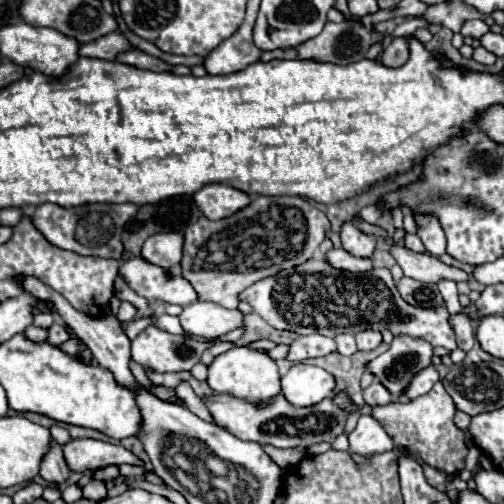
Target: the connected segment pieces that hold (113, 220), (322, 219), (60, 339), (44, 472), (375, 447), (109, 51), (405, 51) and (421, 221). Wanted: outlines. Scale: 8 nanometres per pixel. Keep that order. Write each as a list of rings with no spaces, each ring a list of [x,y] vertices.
[[[43,204],[35,208],[33,224],[35,228],[55,246],[63,250],[73,250],[83,256],[101,256],[121,260],[123,244],[121,232],[123,224],[137,212],[135,204],[87,204],[79,208],[63,208],[57,204]]]
[[[255,196],[249,206],[239,210],[237,214],[223,218],[223,220],[209,220],[199,218],[195,224],[185,228],[183,232],[183,276],[199,290],[201,300],[211,300],[221,304],[223,308],[237,310],[237,294],[239,290],[245,290],[253,282],[275,276],[279,270],[295,268],[307,260],[311,260],[327,232],[331,230],[329,218],[311,206],[301,196]]]
[[[57,320],[57,322],[55,322],[53,326],[49,326],[49,330],[47,330],[47,342],[53,344],[53,346],[57,346],[57,344],[63,344],[65,340],[69,340],[69,334],[67,334],[63,322]]]
[[[55,440],[49,442],[49,450],[41,460],[41,478],[51,484],[63,484],[71,470],[67,470],[67,462],[63,462],[63,448]]]
[[[361,414],[357,428],[349,434],[349,452],[355,456],[373,456],[393,448],[395,444],[383,426],[379,426],[369,414]]]
[[[119,32],[105,34],[103,38],[97,38],[93,42],[81,44],[79,46],[79,56],[89,56],[89,58],[103,58],[103,60],[115,60],[115,56],[123,50],[129,50],[127,38],[123,38]]]
[[[395,38],[387,44],[387,48],[383,50],[383,56],[381,56],[381,62],[383,66],[389,66],[389,68],[399,68],[403,66],[407,60],[409,60],[409,48],[407,48],[407,38]]]
[[[415,214],[415,220],[417,220],[417,236],[421,236],[425,250],[431,252],[433,256],[445,254],[445,234],[443,228],[439,226],[439,220],[423,214]]]

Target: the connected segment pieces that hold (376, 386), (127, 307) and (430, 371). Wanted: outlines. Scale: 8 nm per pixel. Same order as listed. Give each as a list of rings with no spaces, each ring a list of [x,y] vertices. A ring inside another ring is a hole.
[[[375,380],[371,386],[367,386],[367,388],[363,390],[363,398],[365,398],[365,402],[367,402],[369,406],[387,404],[387,402],[393,400],[393,396],[389,394],[389,390],[387,390],[379,380]]]
[[[121,302],[119,312],[117,312],[117,318],[119,318],[121,322],[129,322],[129,320],[133,320],[135,314],[137,314],[137,308],[135,308],[131,302]]]
[[[427,366],[427,368],[419,370],[419,372],[411,378],[409,386],[405,388],[405,396],[409,396],[409,398],[423,396],[423,394],[427,394],[427,392],[433,388],[433,384],[435,384],[437,380],[439,380],[437,370],[435,370],[433,366]]]

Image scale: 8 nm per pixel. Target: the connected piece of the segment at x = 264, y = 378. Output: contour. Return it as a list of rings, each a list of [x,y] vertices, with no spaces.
[[[231,348],[225,354],[217,356],[215,362],[209,366],[207,384],[219,394],[229,394],[247,400],[255,406],[267,404],[281,394],[277,364],[265,352],[255,352],[251,348]]]

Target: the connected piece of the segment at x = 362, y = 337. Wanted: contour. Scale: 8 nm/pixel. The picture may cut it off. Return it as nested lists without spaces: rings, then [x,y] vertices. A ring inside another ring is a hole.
[[[363,330],[355,338],[357,338],[357,348],[365,350],[365,352],[375,350],[381,344],[381,334],[375,330]]]

